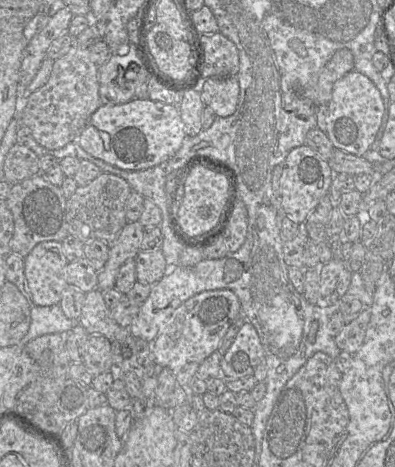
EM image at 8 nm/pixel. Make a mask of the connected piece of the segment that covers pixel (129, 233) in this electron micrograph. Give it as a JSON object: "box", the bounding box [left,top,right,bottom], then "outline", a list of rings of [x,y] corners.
{"box":[97,222,144,289],"outline":[[[127,222],[115,241],[110,245],[108,260],[98,272],[97,289],[115,288],[120,267],[129,259],[134,259],[140,252],[144,227],[139,222]]]}

